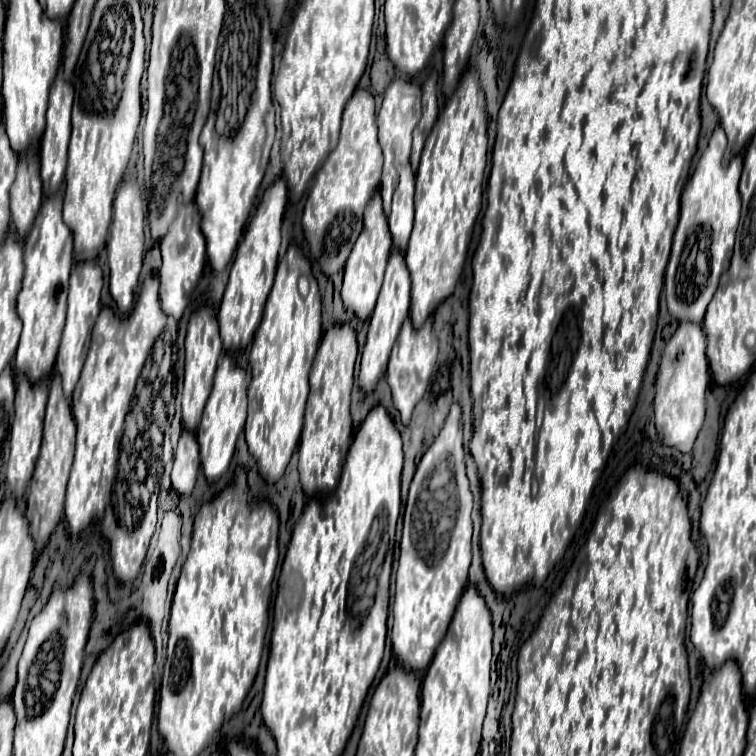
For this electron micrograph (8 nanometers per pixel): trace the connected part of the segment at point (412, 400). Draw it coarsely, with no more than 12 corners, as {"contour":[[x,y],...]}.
{"contour":[[407,317],[387,383],[403,423],[427,391],[437,359],[431,319]]}

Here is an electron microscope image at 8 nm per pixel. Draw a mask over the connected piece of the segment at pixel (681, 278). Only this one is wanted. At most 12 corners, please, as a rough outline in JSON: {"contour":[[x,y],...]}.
{"contour":[[715,127],[681,195],[667,311],[701,323],[729,267],[741,157]]}

